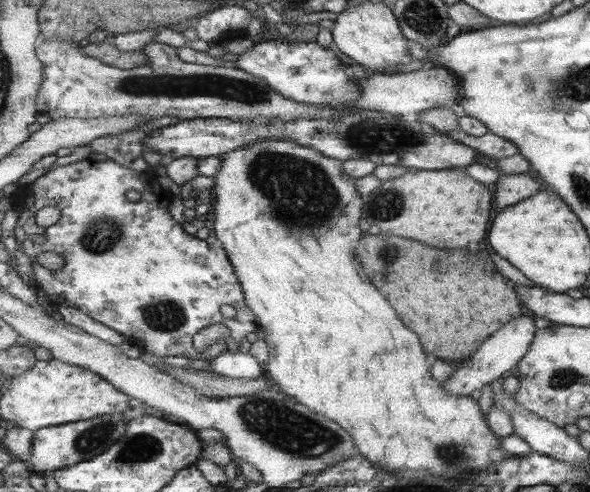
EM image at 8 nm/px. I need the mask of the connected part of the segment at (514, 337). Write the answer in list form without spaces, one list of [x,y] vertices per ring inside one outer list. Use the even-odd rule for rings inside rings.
[[[534,315],[529,318],[518,316],[503,326],[501,330],[497,330],[466,362],[463,362],[463,366],[455,370],[443,383],[443,388],[446,388],[449,394],[471,398],[472,394],[481,390],[483,386],[487,386],[493,381],[503,380],[506,375],[519,366],[521,359],[529,352],[538,331],[534,318]]]

